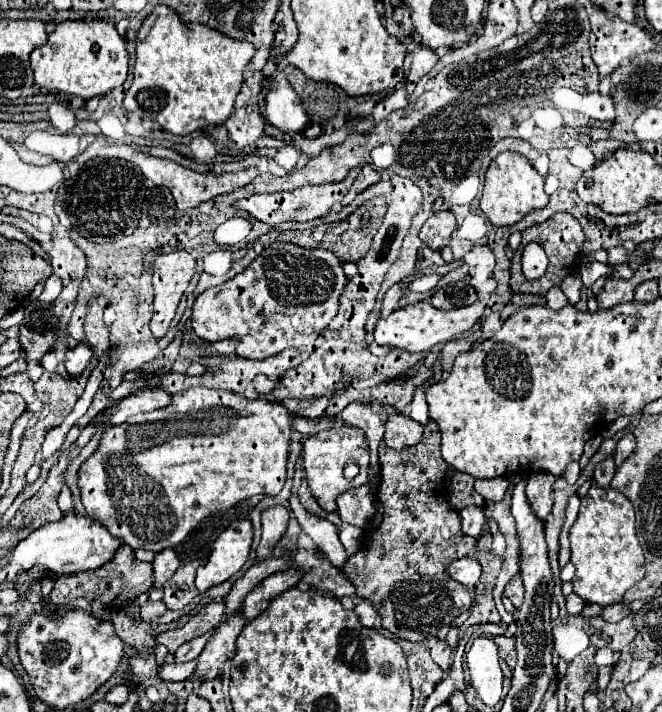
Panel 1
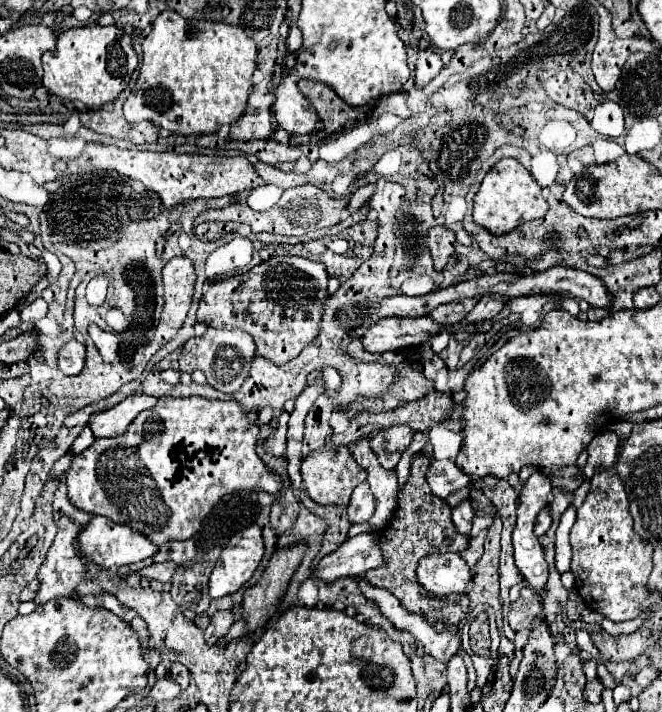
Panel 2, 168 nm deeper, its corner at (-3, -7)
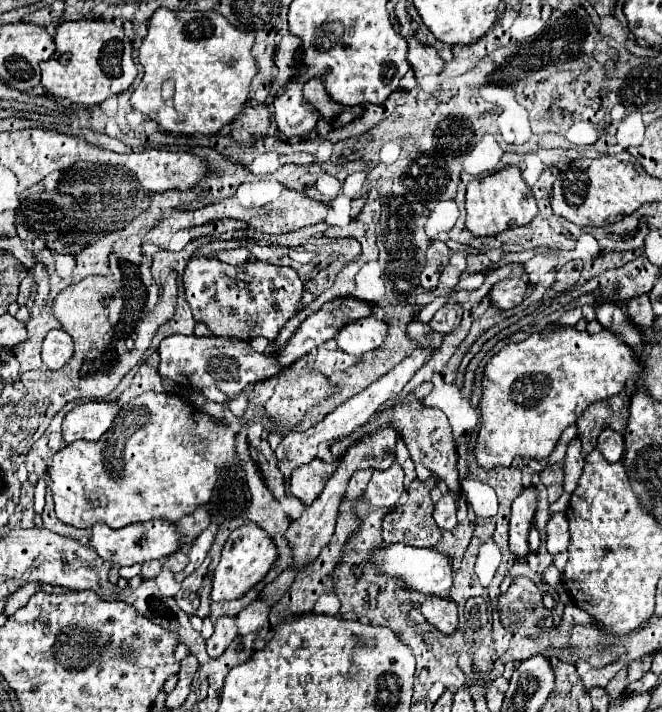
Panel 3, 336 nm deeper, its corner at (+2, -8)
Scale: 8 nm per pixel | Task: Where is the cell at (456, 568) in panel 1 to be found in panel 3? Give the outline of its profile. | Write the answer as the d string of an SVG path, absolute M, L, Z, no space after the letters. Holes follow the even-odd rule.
M391 544L389 548L381 548L381 550L373 552L371 560L373 560L373 564L379 566L379 570L383 574L389 574L389 576L403 580L413 592L419 592L419 594L445 598L449 594L451 584L453 584L453 570L451 570L449 558L445 558L443 554L429 550L429 548L415 548L415 546L407 546L407 544Z

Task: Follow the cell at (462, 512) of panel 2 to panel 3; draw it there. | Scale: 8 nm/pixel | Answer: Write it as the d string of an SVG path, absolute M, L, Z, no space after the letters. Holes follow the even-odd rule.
M443 494L437 502L435 502L435 510L433 510L433 518L437 522L437 526L441 530L453 530L457 526L457 502L455 496L451 494Z

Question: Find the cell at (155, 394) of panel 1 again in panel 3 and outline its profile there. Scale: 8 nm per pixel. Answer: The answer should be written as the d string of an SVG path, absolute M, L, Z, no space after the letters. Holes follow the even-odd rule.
M85 402L75 406L63 418L63 440L67 444L85 438L85 440L99 440L111 426L113 418L121 410L115 402Z

